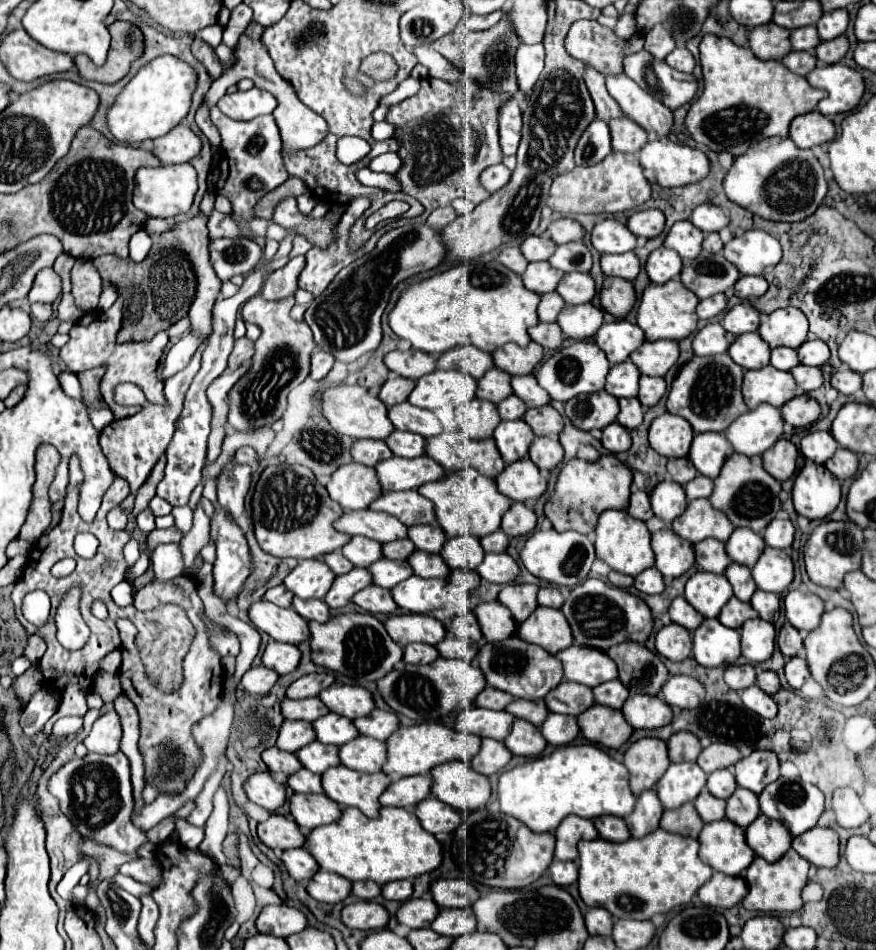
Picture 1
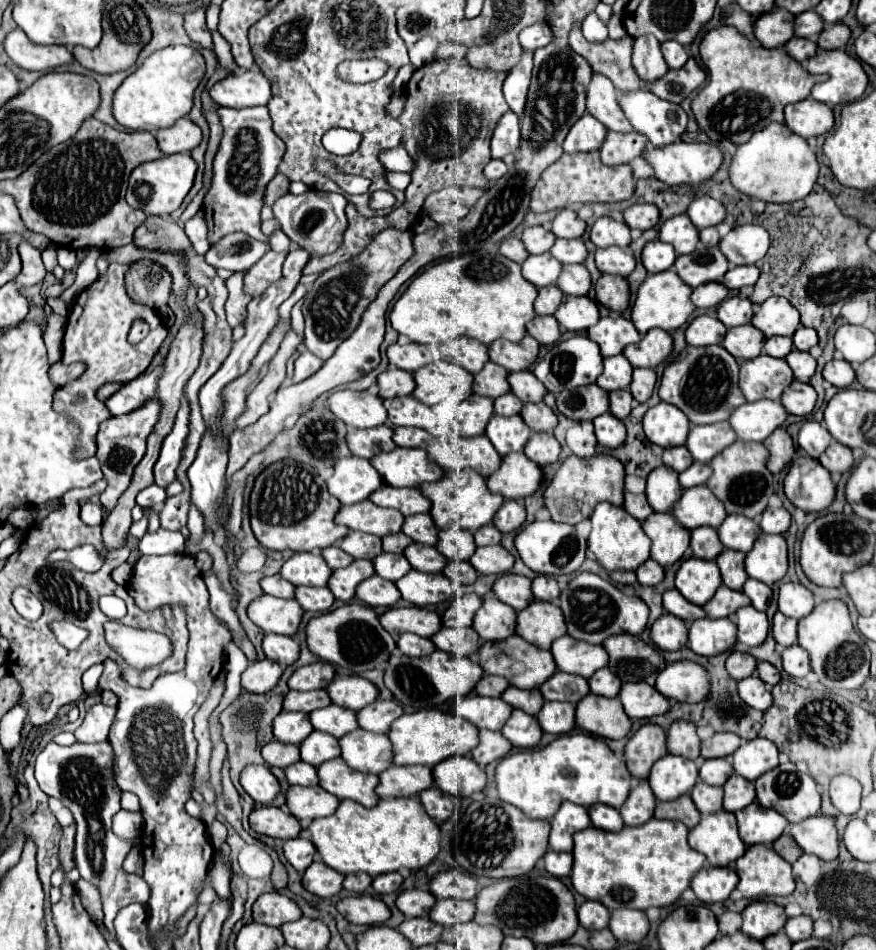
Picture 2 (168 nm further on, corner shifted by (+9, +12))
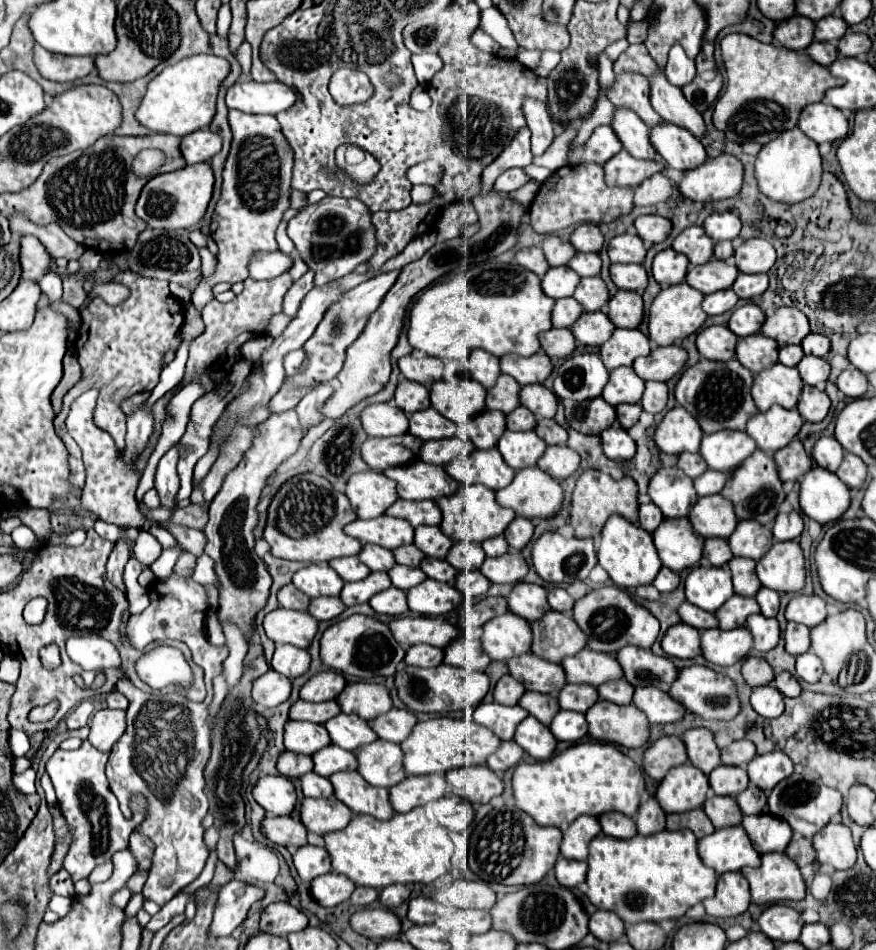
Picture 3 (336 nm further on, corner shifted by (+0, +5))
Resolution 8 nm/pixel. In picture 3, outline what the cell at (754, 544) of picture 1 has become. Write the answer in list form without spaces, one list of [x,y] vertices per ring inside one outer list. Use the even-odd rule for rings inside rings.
[[[739,521],[735,533],[729,537],[729,547],[735,557],[761,559],[773,545],[773,533],[757,521]]]

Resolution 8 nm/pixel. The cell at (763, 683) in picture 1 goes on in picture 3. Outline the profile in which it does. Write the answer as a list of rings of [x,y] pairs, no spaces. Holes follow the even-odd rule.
[[[787,671],[777,673],[775,679],[773,679],[773,685],[775,685],[775,687],[777,687],[785,697],[797,697],[797,695],[801,693],[799,681],[797,681],[791,673],[787,673]]]

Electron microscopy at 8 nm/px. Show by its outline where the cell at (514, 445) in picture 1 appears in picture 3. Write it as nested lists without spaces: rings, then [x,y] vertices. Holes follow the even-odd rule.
[[[505,431],[497,443],[497,449],[501,451],[505,463],[509,467],[523,469],[533,467],[537,459],[543,455],[547,443],[537,437],[535,431]]]

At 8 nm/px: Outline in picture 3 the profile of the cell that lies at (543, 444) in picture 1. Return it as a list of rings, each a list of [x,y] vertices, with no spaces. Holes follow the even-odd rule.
[[[551,445],[541,455],[537,467],[555,479],[565,479],[575,473],[575,469],[579,467],[579,461],[581,461],[579,453],[569,449],[567,445]]]

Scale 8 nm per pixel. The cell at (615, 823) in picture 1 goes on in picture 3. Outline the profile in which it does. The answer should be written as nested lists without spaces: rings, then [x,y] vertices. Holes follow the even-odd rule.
[[[609,811],[609,813],[603,813],[599,817],[599,823],[601,823],[601,829],[605,835],[609,837],[617,837],[617,839],[629,839],[633,835],[637,835],[637,827],[635,827],[635,821],[629,819],[627,815],[621,815],[617,811]]]

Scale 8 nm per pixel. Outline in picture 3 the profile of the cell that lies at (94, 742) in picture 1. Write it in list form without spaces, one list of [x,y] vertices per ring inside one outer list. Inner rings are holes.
[[[101,709],[91,717],[89,727],[91,727],[91,733],[87,737],[89,743],[99,751],[109,753],[125,731],[125,711]]]

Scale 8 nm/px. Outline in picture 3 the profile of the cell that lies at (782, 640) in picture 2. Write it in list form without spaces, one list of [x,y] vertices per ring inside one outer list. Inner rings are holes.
[[[787,623],[783,637],[785,637],[785,649],[793,657],[809,651],[809,627],[799,623]]]

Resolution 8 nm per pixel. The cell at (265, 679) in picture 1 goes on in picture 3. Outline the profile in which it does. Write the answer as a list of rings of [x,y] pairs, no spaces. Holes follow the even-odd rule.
[[[275,669],[253,681],[253,701],[261,707],[277,707],[291,695],[291,679],[283,677]]]

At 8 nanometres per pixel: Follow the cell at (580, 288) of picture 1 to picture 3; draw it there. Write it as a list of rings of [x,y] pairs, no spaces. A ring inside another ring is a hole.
[[[585,277],[579,281],[573,297],[583,305],[583,309],[599,311],[607,303],[609,291],[601,277]]]

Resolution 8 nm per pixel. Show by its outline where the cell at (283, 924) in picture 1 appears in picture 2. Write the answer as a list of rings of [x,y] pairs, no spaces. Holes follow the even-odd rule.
[[[270,892],[270,894],[262,894],[254,902],[252,916],[254,916],[254,922],[266,924],[266,926],[282,926],[286,922],[298,920],[302,916],[302,910],[288,896]]]

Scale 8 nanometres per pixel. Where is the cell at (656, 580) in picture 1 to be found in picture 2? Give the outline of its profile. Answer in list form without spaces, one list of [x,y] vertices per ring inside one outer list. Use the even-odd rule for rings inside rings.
[[[646,560],[638,570],[636,570],[636,576],[638,576],[638,582],[640,584],[648,584],[648,586],[654,586],[658,582],[664,580],[664,568],[654,562],[654,560]]]

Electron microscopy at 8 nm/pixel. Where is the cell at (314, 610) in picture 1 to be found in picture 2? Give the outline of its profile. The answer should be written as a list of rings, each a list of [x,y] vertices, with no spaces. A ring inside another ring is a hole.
[[[298,586],[296,588],[296,600],[304,610],[310,612],[326,612],[334,604],[334,596],[328,588],[308,588]]]

